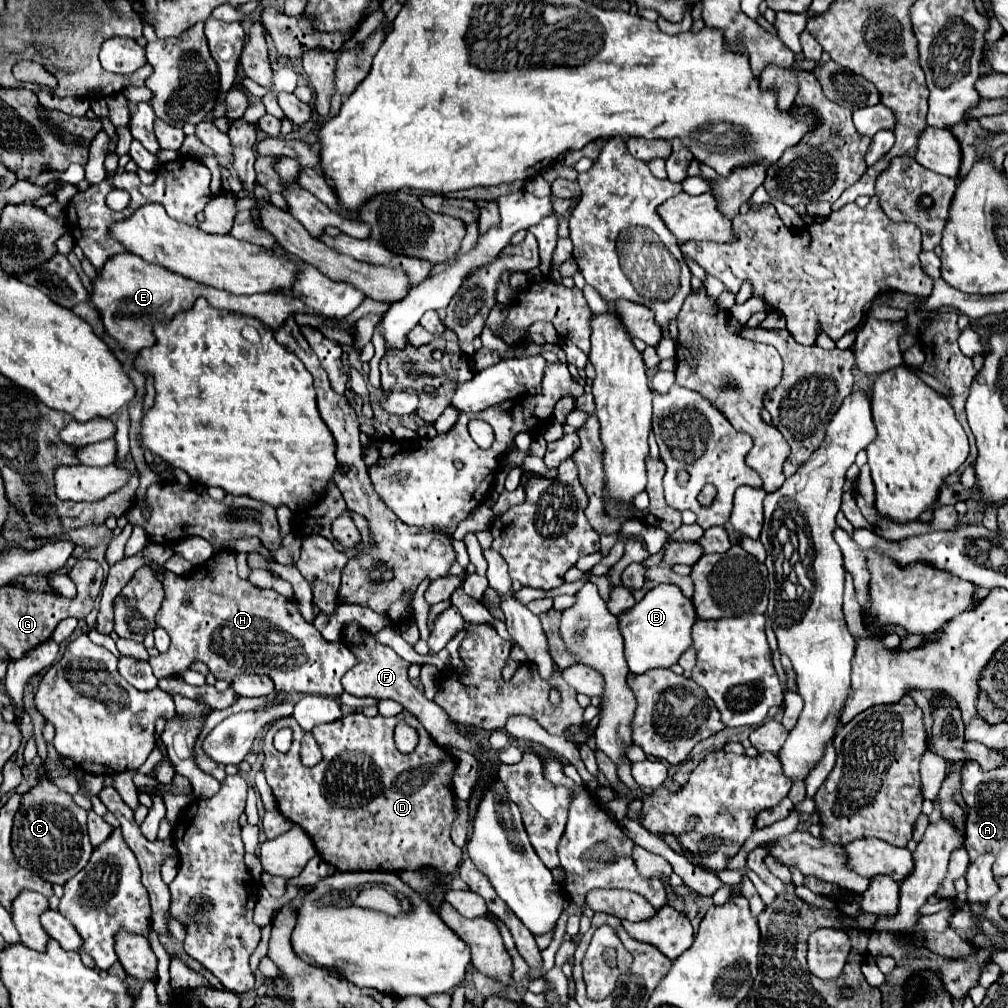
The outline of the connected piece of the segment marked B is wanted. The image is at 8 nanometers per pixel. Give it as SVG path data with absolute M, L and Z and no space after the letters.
M673 584L651 588L641 602L619 616L619 630L625 640L625 658L631 674L643 674L653 668L671 668L679 656L693 644L691 628L695 624L693 602L687 600Z

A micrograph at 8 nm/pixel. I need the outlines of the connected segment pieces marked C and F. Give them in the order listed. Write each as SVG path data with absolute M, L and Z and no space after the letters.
M43 776L21 800L15 814L11 846L23 868L39 874L47 882L67 884L87 866L93 854L87 836L87 812L73 802L71 794L59 790L49 776Z
M349 622L343 626L343 642L347 644L347 648L357 656L357 664L343 676L343 688L345 692L353 694L353 696L373 696L379 700L395 700L399 702L407 712L411 712L423 726L425 730L433 736L433 740L437 744L449 744L449 746L457 746L465 752L475 752L477 744L475 740L467 738L461 728L447 718L447 714L433 702L427 700L409 680L407 670L409 670L409 662L405 662L401 656L397 656L393 652L393 648L377 642L365 628L361 628L357 622Z

